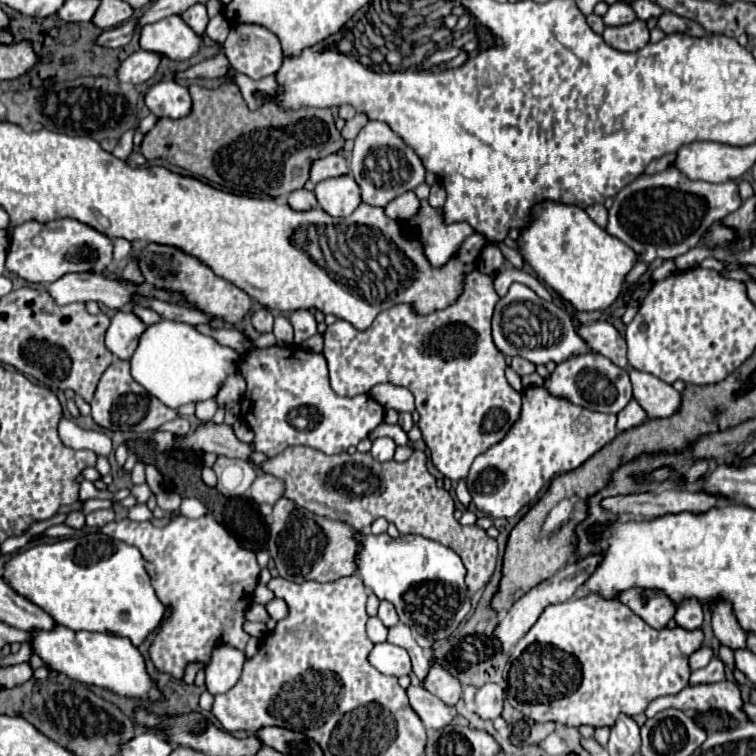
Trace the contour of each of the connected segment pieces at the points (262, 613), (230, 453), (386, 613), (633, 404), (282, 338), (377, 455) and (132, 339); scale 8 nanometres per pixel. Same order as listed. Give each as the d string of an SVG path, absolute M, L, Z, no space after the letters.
M252 602L246 611L246 619L249 621L266 623L269 618L269 615L266 615L265 607L255 602Z
M212 421L206 425L200 425L194 435L186 435L178 445L192 451L204 451L204 453L224 455L230 459L242 459L250 463L254 469L258 469L258 465L250 461L252 445L236 439L232 427L228 425L214 425Z
M382 601L380 609L378 609L378 619L386 625L386 627L394 627L398 623L398 615L394 611L394 607L390 607L390 603Z
M632 399L632 401L618 413L618 423L616 423L616 427L618 427L618 431L626 431L626 429L630 429L630 427L640 425L642 421L646 421L646 411L638 405L638 401Z
M276 315L274 319L274 335L278 339L278 345L292 345L292 325L288 321L288 317L284 315Z
M378 437L374 439L370 453L378 461L390 461L394 457L394 449L396 449L396 443L390 437Z
M118 311L106 331L106 347L118 359L130 359L138 345L138 335L142 335L142 327L146 325L134 313Z

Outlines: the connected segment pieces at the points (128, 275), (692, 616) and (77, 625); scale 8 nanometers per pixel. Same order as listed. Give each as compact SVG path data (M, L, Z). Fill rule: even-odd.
M136 255L130 257L128 265L126 265L124 271L122 271L122 277L124 277L124 279L130 279L132 283L142 283L142 281L144 281L144 275L142 275L142 271L140 271L138 257L136 257Z
M688 597L688 599L682 599L676 607L676 615L674 615L676 623L684 629L696 629L702 625L702 619L704 619L704 609L700 605L698 599L694 597Z
M88 533L80 539L62 539L56 543L30 547L28 551L14 555L6 563L4 579L16 593L24 595L32 603L40 605L46 613L50 613L58 625L70 627L74 631L98 631L128 637L134 647L140 647L160 627L166 615L166 607L152 587L148 563L142 553L124 541L112 539L102 533Z

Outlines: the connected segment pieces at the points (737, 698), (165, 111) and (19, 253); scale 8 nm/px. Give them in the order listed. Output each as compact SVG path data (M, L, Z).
M732 681L688 685L676 695L666 695L666 697L660 697L654 703L650 703L646 715L652 717L660 709L668 709L668 707L682 709L682 711L688 711L688 709L694 709L694 711L720 709L720 711L728 711L740 723L748 721L740 689Z
M158 81L144 93L144 103L156 117L180 119L190 113L190 93L176 81Z
M74 219L50 223L22 223L10 231L6 269L28 283L50 285L68 273L104 273L112 263L112 241Z

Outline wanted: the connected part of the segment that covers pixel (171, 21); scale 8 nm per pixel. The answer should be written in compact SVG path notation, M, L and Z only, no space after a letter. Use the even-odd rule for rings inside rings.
M170 15L140 31L140 47L166 55L172 61L188 61L202 47L204 35L194 33L180 15Z

